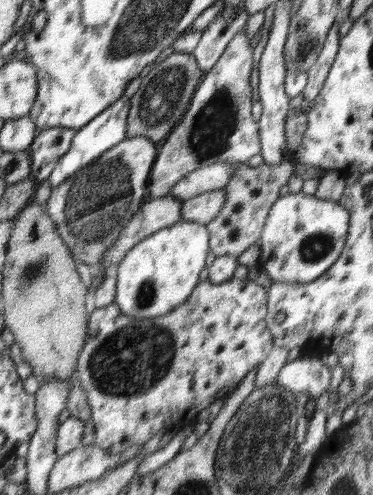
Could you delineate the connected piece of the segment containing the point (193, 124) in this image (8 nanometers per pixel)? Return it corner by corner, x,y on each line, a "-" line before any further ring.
242,28
226,46
212,69
204,73
193,93
186,113
159,145
159,153
150,170
147,199
170,194
174,185
191,171
220,162
247,162
261,153
259,124
252,118
250,72
254,67
252,47

